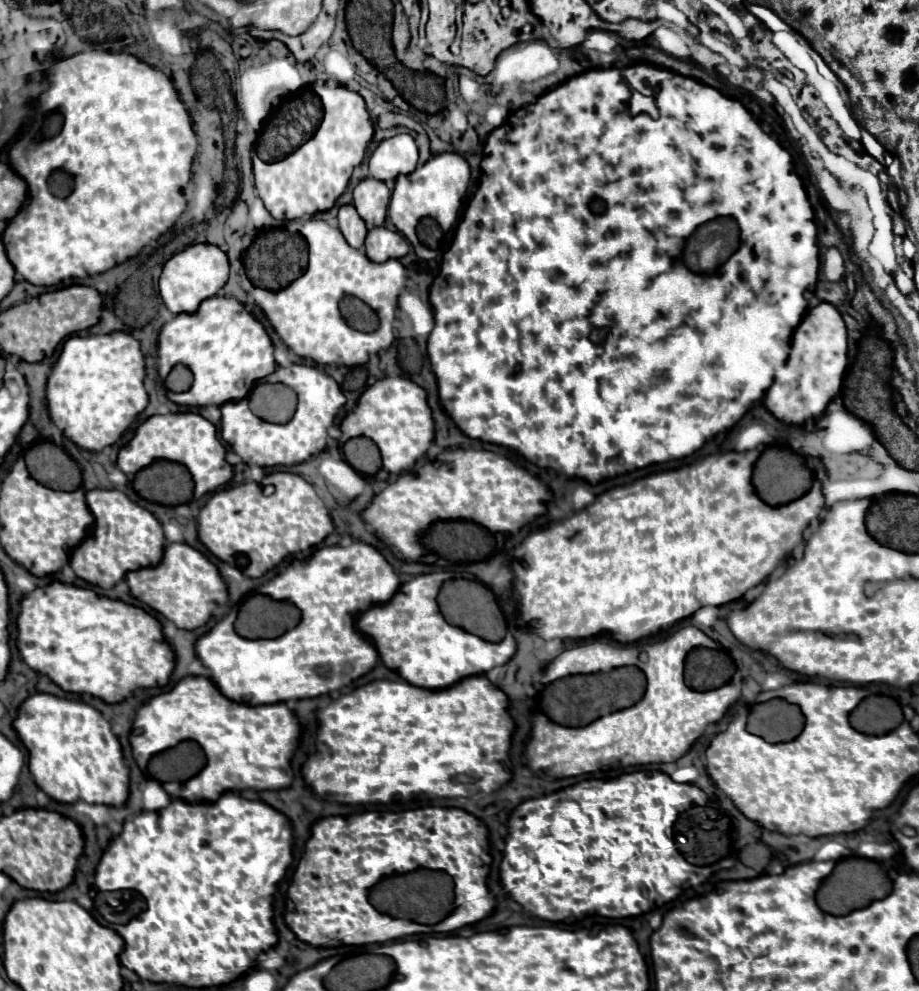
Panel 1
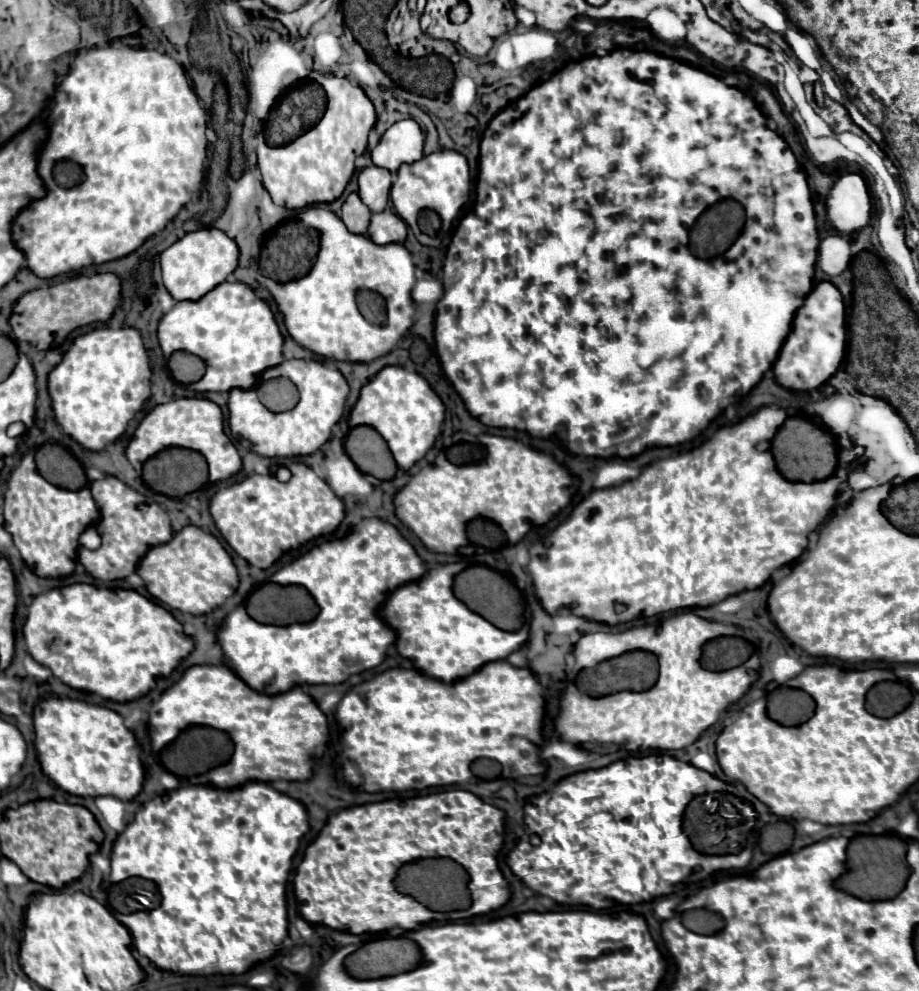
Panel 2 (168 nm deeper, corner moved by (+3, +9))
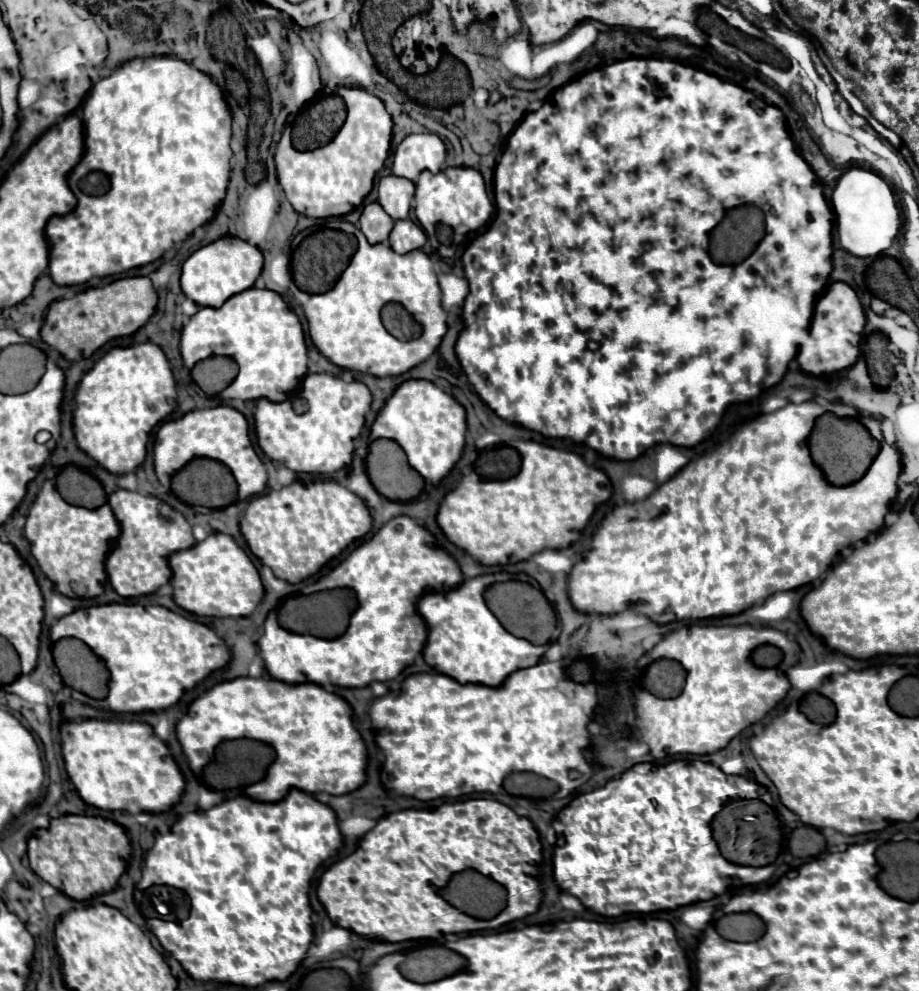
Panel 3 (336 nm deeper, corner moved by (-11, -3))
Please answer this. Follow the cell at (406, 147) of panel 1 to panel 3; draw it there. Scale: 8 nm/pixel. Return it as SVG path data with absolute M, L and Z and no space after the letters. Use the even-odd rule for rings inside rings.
M434 133L408 135L394 151L392 173L416 183L418 175L424 169L438 173L444 155L446 155L446 147L438 135Z

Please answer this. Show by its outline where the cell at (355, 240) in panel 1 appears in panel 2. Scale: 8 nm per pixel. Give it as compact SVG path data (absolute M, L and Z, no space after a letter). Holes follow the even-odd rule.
M350 193L348 199L342 205L342 221L348 227L348 231L352 231L352 233L366 233L366 229L370 225L370 217L372 217L372 213L360 201L358 193Z

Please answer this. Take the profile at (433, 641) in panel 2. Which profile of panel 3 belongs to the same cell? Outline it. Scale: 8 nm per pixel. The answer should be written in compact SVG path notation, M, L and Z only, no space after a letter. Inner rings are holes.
M499 572L478 575L464 579L458 587L442 593L426 593L418 601L418 615L428 627L428 639L424 649L424 661L442 675L456 679L458 683L480 683L488 687L498 687L516 669L532 667L542 661L548 645L528 645L510 633L500 629L500 623L488 609L484 609L482 593L490 585L508 580L520 580L540 588L538 582L524 573Z

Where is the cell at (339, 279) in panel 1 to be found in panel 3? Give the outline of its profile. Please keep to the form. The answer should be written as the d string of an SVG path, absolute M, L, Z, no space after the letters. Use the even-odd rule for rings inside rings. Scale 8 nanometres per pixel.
M332 221L329 227L350 233L358 239L358 249L344 273L328 293L308 295L294 284L289 287L294 299L304 309L308 333L316 349L342 369L370 373L374 377L400 375L428 359L446 333L446 313L440 305L440 286L436 281L431 257L422 251L398 255L388 243L370 245L360 229L348 221ZM390 301L402 303L422 327L422 335L418 339L402 343L384 329L380 321L380 309Z

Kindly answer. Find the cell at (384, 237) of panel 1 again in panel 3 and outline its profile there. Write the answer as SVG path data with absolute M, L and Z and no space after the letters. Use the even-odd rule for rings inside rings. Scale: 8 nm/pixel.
M404 219L394 223L394 229L388 241L396 253L408 253L408 251L420 249L426 243L426 235L412 219Z

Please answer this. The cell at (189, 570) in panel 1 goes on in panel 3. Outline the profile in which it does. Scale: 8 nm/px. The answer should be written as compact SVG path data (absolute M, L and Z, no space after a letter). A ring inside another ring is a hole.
M210 533L190 549L172 553L168 563L172 569L174 603L188 613L200 617L248 617L264 595L254 563L230 535Z

